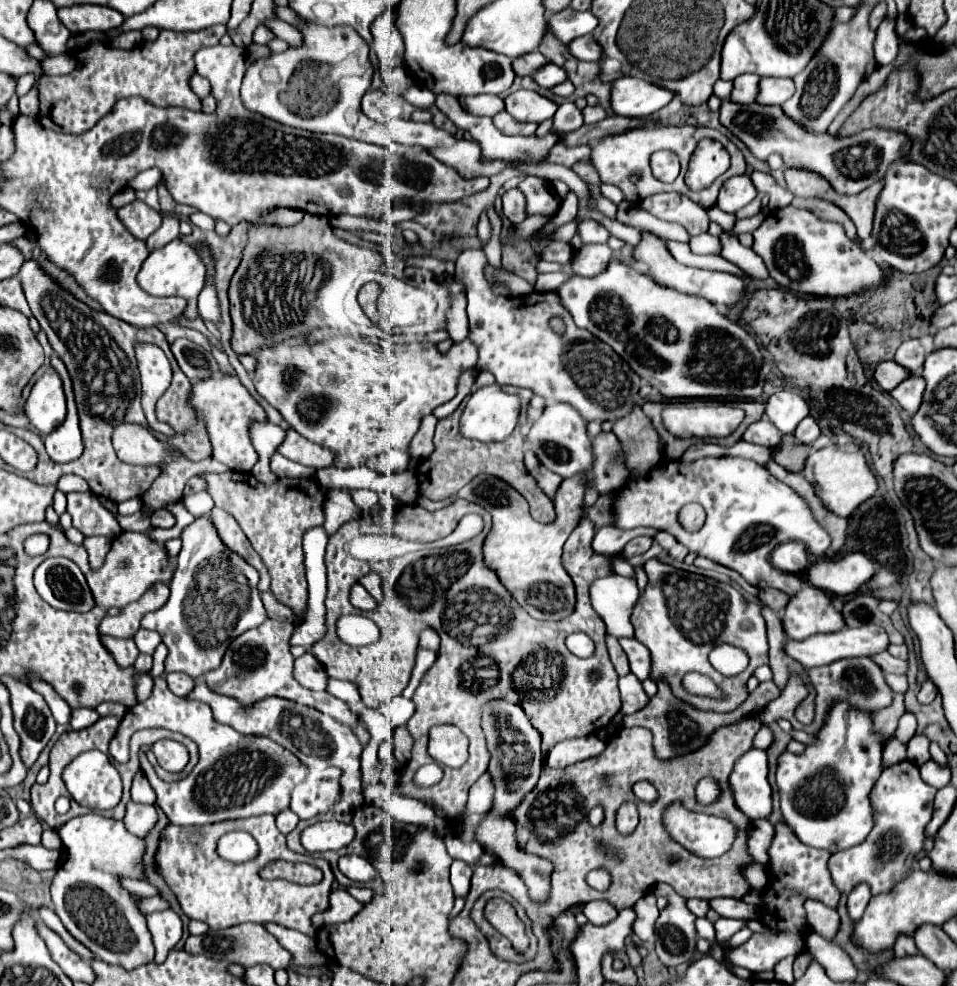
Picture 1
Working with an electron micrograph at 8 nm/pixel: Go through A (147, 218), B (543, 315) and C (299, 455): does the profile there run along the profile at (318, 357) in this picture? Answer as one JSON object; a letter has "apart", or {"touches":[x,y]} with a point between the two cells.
{"A":"apart","B":{"touches":[476,350]},"C":{"touches":[316,443]}}

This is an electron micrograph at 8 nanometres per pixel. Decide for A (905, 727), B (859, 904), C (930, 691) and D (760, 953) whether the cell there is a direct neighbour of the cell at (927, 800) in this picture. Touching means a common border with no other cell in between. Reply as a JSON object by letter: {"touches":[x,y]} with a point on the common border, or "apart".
{"A":"apart","B":{"touches":[864,884]},"C":"apart","D":{"touches":[830,875]}}

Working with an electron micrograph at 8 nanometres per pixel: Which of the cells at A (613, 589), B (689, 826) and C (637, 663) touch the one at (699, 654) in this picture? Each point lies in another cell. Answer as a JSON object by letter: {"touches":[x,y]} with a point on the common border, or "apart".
{"A":{"touches":[631,612]},"B":"apart","C":{"touches":[649,652]}}

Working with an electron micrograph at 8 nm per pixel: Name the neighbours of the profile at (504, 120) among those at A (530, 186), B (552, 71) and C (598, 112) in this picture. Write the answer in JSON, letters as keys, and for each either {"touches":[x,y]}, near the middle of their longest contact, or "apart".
{"A":"apart","B":"apart","C":"apart"}

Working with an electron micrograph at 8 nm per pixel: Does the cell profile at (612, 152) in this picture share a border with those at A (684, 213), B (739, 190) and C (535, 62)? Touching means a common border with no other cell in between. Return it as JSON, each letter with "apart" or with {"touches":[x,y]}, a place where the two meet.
{"A":{"touches":[679,193]},"B":{"touches":[723,184]},"C":"apart"}

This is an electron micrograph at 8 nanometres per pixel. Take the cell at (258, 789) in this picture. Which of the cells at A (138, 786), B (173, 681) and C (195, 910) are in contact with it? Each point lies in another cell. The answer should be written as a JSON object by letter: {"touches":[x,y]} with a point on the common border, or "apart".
{"A":{"touches":[150,785]},"B":{"touches":[171,690]},"C":{"touches":[243,818]}}

